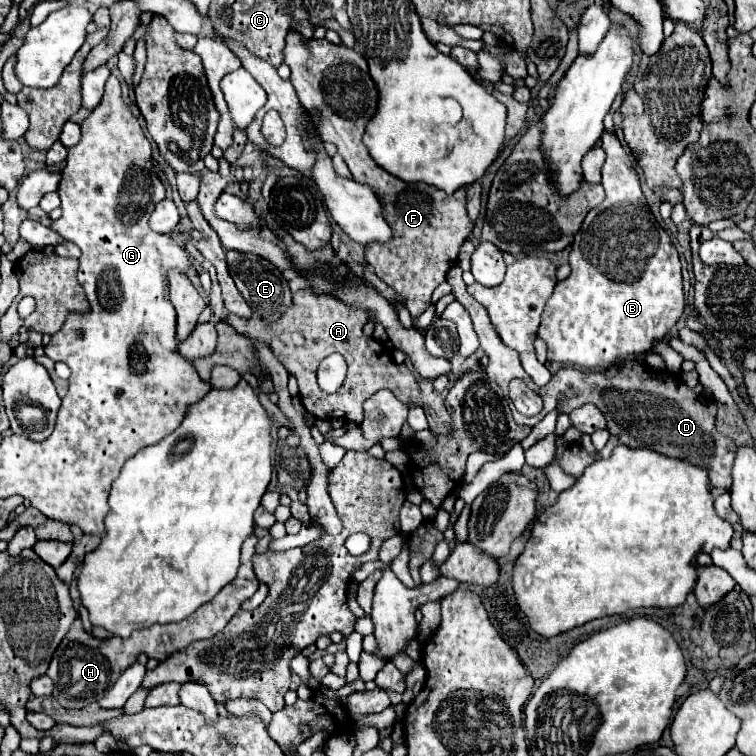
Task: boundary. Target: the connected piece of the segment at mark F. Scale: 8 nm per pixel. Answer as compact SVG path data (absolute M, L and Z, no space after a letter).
M290 32L286 38L284 62L292 70L290 82L304 108L310 112L320 110L318 132L322 140L334 142L354 180L368 184L382 202L384 218L392 228L392 240L388 244L366 244L364 260L374 268L378 278L406 296L406 308L412 314L412 320L416 320L432 304L430 298L434 288L446 278L450 264L458 258L462 242L474 228L466 214L466 188L446 194L436 186L408 184L388 174L372 160L362 144L362 134L376 110L378 92L360 52L344 44L330 44L326 38L310 40L310 48L306 48L302 38L296 32Z

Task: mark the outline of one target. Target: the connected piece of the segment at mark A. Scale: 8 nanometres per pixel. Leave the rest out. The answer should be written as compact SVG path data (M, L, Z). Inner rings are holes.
M304 288L294 294L294 302L290 310L276 322L266 324L256 314L252 318L240 318L236 314L228 314L226 322L234 326L240 334L268 344L268 348L284 364L288 374L298 378L300 400L306 412L312 414L314 418L352 420L360 424L364 400L382 388L392 390L398 396L398 400L406 404L408 402L420 404L420 390L414 374L404 364L396 366L394 360L390 358L390 350L384 344L364 336L362 328L368 322L368 314L362 308L348 308L348 304L344 304L342 300L336 300L334 296L316 296L316 292L312 292L310 288ZM334 352L344 356L348 364L348 374L344 384L334 394L326 394L320 390L316 382L316 370L320 360Z

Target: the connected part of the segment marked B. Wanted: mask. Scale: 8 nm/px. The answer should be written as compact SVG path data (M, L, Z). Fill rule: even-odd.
M606 130L602 134L602 148L606 152L606 162L602 168L602 186L606 190L606 198L600 206L586 214L570 250L572 274L564 282L556 284L554 294L546 302L538 328L538 338L548 342L548 360L584 368L608 368L618 358L644 356L650 352L654 340L664 340L668 336L684 312L678 252L664 228L652 216L640 190L638 174L632 168L632 160L626 156L614 132Z

